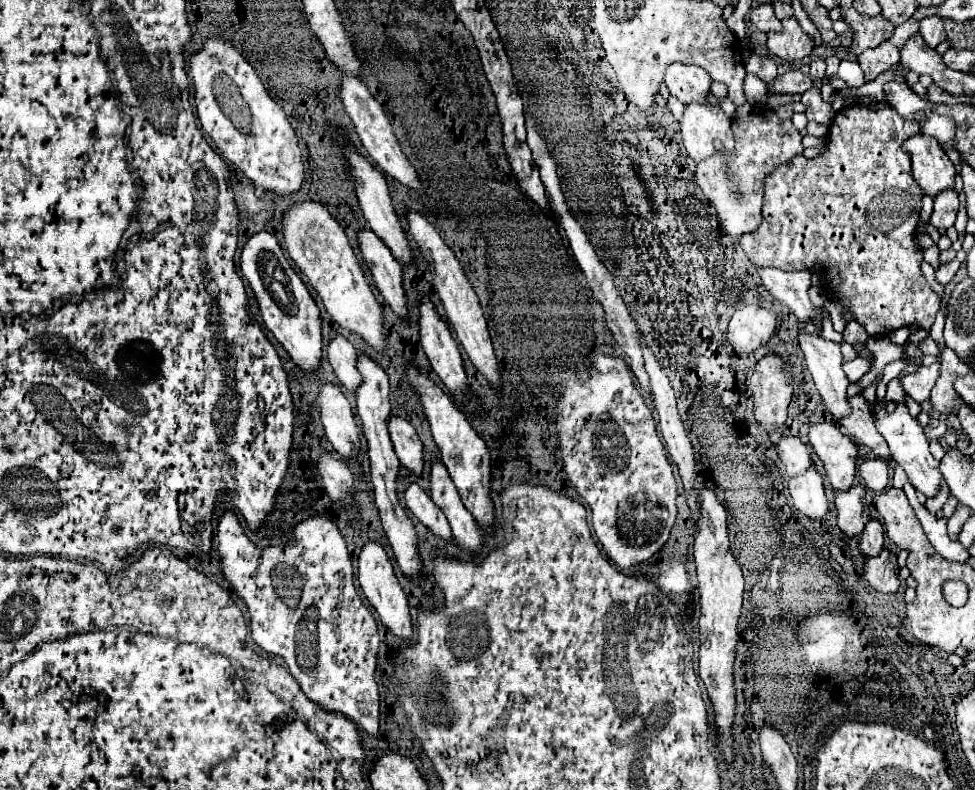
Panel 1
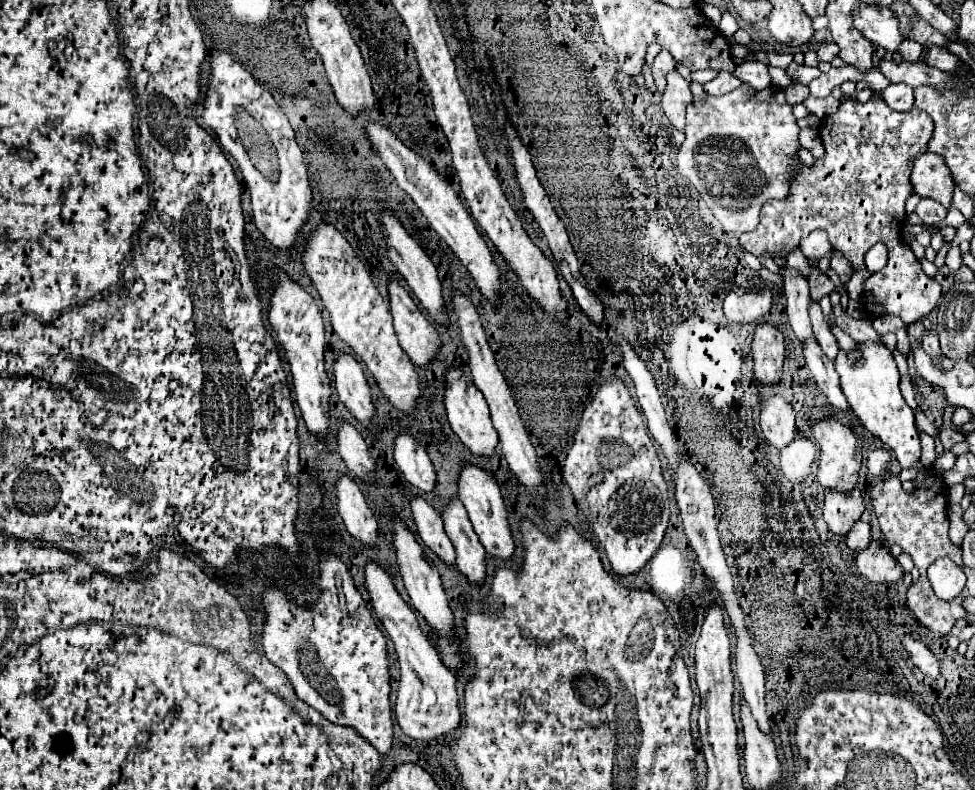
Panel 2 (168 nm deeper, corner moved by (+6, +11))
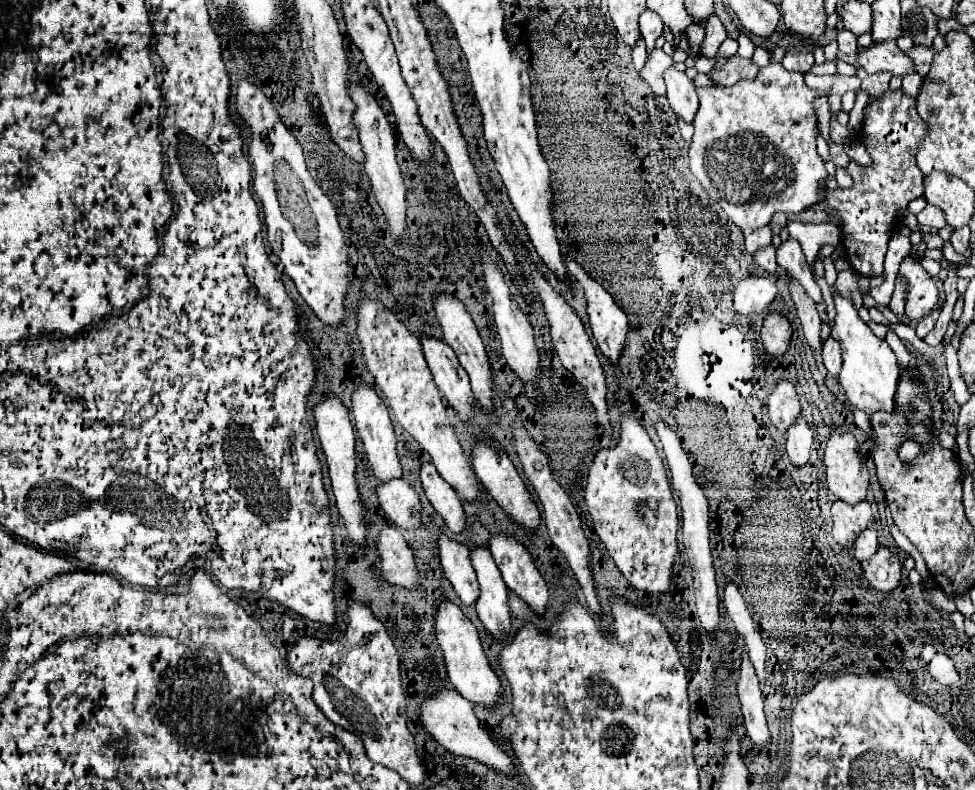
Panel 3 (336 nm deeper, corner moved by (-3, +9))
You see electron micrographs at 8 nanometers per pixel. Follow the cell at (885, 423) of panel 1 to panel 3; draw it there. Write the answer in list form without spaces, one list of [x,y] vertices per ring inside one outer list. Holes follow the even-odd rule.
[[[833,290],[833,304],[837,310],[837,316],[831,326],[831,338],[835,338],[843,350],[843,368],[839,374],[839,382],[845,388],[845,394],[851,406],[863,410],[865,414],[879,412],[879,410],[891,412],[895,408],[893,394],[897,390],[897,382],[901,374],[901,368],[897,364],[893,350],[883,338],[877,338],[871,332],[871,328],[859,318],[851,298],[845,298],[837,294],[837,290]]]

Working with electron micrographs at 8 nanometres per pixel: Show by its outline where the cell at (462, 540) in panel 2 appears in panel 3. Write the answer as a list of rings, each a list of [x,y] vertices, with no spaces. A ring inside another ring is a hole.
[[[485,548],[471,550],[471,562],[479,580],[479,600],[475,602],[475,610],[485,630],[495,642],[503,642],[511,632],[511,612],[507,604],[507,586],[501,578],[493,556]]]

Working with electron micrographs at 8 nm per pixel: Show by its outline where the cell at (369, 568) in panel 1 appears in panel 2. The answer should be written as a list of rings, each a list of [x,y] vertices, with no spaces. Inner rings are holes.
[[[368,560],[364,566],[364,584],[370,594],[372,608],[386,628],[388,636],[394,642],[398,660],[400,660],[400,686],[396,700],[396,720],[402,732],[416,740],[434,740],[460,724],[458,694],[454,674],[442,666],[438,650],[422,634],[414,610],[398,594],[392,576],[374,560]],[[424,690],[430,690],[430,696],[424,696]]]

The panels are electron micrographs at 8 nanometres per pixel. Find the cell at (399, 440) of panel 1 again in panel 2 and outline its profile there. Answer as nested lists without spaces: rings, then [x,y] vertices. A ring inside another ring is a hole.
[[[400,432],[394,438],[394,462],[404,474],[404,478],[422,492],[430,492],[434,488],[436,474],[432,462],[424,446],[420,446],[418,440],[412,438],[410,434]]]

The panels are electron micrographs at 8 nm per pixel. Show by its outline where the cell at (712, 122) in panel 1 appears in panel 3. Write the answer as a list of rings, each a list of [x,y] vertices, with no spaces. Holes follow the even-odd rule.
[[[667,68],[663,78],[667,84],[667,100],[673,112],[681,116],[685,122],[693,122],[695,110],[699,108],[693,80],[689,80],[685,72],[679,72],[675,68]]]

